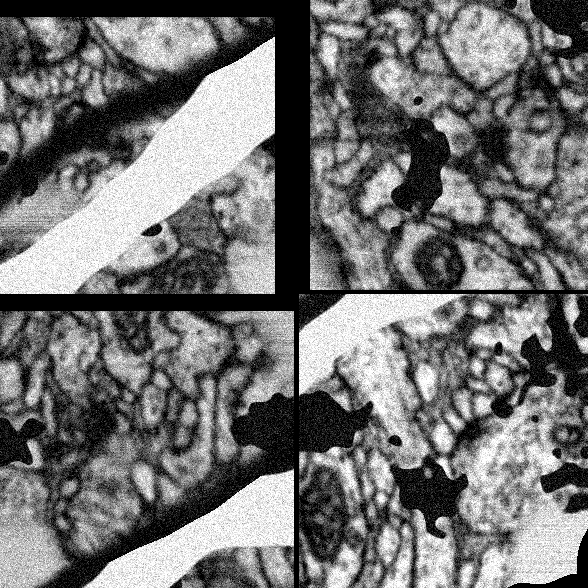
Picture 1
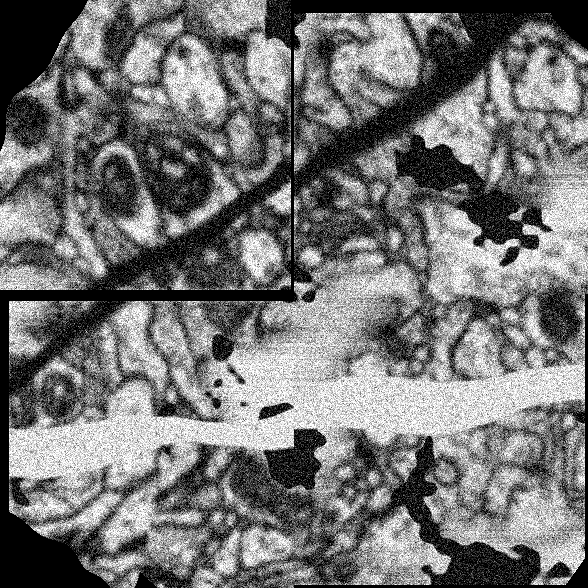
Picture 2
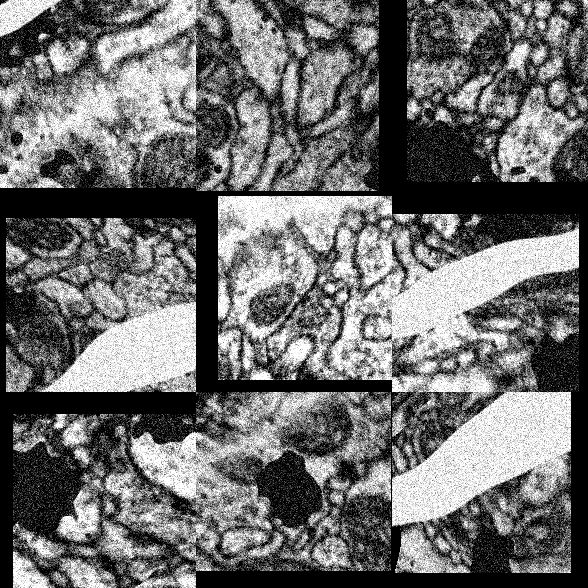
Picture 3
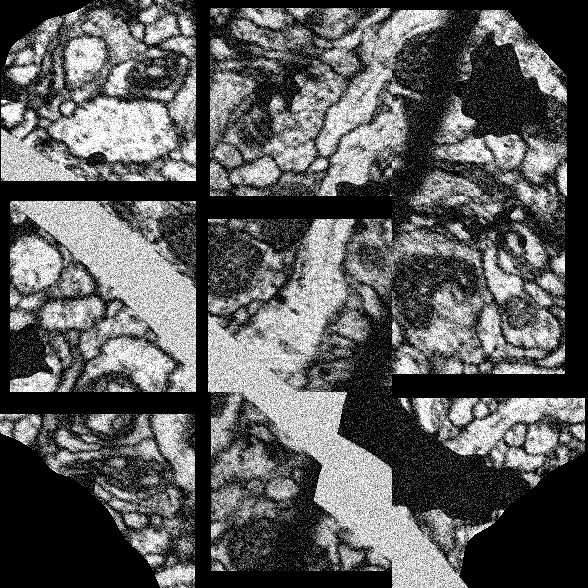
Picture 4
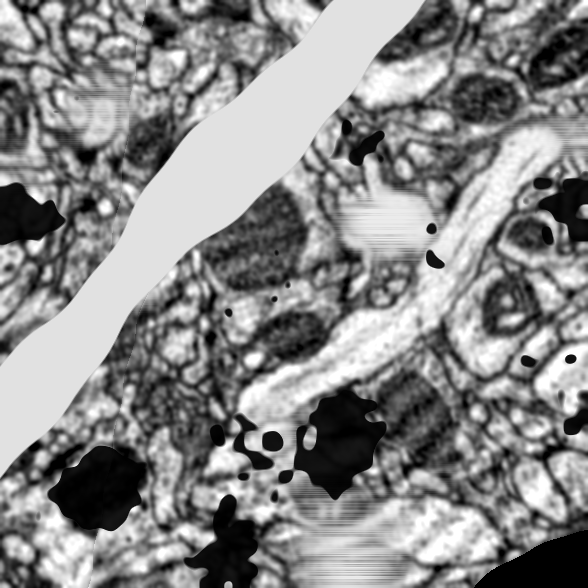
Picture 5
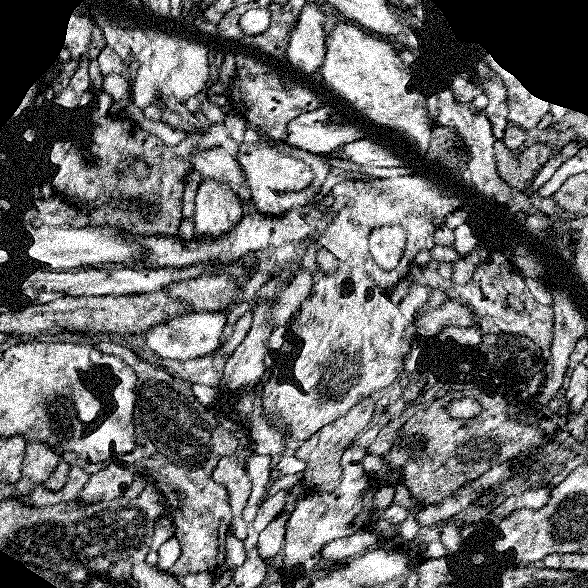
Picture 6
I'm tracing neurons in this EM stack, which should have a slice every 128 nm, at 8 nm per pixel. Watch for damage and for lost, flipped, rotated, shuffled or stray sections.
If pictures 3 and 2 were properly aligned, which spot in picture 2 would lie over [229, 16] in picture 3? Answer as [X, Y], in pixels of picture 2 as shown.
[135, 331]

